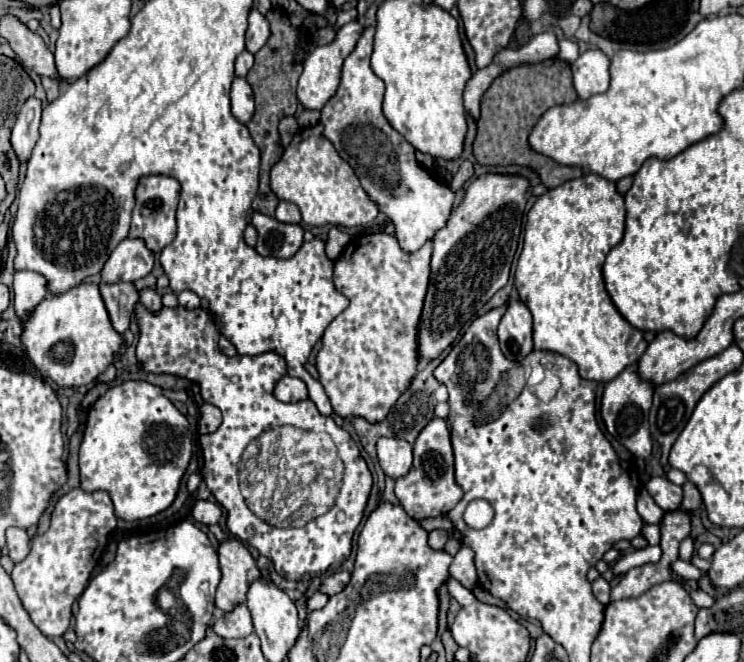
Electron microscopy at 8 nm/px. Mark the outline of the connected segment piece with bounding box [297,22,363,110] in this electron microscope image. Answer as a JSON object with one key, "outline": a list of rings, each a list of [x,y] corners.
{"outline":[[[349,22],[337,30],[337,36],[331,44],[317,46],[313,52],[309,52],[309,56],[305,58],[305,64],[303,64],[303,72],[299,76],[299,86],[297,86],[297,98],[307,110],[323,110],[325,102],[335,94],[339,80],[341,80],[343,60],[355,48],[355,42],[359,40],[361,32],[363,32],[363,26],[359,22]]]}

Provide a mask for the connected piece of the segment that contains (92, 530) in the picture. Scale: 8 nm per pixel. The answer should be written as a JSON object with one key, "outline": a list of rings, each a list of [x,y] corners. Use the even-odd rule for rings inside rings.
{"outline":[[[81,488],[61,496],[53,508],[51,526],[33,540],[29,556],[15,564],[11,578],[15,590],[29,612],[33,624],[49,638],[63,636],[71,622],[71,606],[85,590],[91,570],[97,562],[97,546],[105,546],[105,538],[117,526],[113,502],[107,492],[83,492]]]}

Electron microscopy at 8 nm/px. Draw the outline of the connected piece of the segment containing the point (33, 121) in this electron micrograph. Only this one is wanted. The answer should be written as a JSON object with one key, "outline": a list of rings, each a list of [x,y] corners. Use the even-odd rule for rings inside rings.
{"outline":[[[31,96],[19,110],[17,122],[11,130],[11,144],[19,160],[29,160],[33,146],[39,138],[39,124],[41,124],[41,100]]]}

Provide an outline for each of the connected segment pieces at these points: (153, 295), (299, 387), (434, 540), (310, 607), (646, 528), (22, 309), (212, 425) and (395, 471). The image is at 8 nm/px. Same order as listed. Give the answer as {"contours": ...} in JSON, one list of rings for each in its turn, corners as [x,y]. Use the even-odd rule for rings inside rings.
{"contours":[[[[143,288],[143,290],[139,290],[139,302],[141,302],[143,306],[147,306],[149,310],[153,310],[153,312],[161,308],[161,296],[159,296],[159,292],[153,290],[153,288]]],[[[283,376],[277,386],[275,386],[275,398],[281,402],[301,402],[305,398],[309,398],[307,394],[307,386],[303,380],[293,378],[293,376]]],[[[433,530],[433,532],[429,532],[429,546],[435,550],[441,550],[445,546],[447,538],[449,538],[447,530]]],[[[317,592],[317,594],[313,594],[313,596],[309,596],[307,600],[305,600],[305,606],[307,606],[307,612],[313,612],[313,610],[319,610],[319,608],[323,608],[325,604],[327,604],[327,594],[321,594],[321,592]]],[[[644,525],[641,531],[642,535],[651,546],[659,545],[660,543],[660,529],[658,525]]],[[[17,270],[13,282],[13,304],[17,314],[25,320],[27,312],[31,312],[43,298],[47,296],[45,276],[31,270]]],[[[203,404],[201,406],[201,420],[199,420],[199,432],[209,434],[215,432],[221,424],[221,410],[213,404]]],[[[381,438],[377,442],[377,458],[383,472],[397,480],[409,474],[411,460],[413,460],[413,446],[399,438]]]]}

